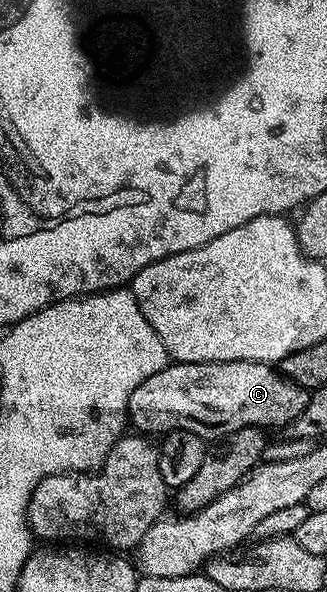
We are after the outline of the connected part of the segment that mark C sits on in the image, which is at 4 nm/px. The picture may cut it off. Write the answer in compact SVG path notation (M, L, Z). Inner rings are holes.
M205 361L204 363L171 363L166 368L148 375L136 391L132 391L126 416L129 424L134 425L139 434L165 435L178 429L192 431L204 439L217 437L223 439L230 433L250 426L269 427L282 425L288 427L304 410L310 398L307 390L301 389L289 377L283 375L274 365L252 363L251 361Z

